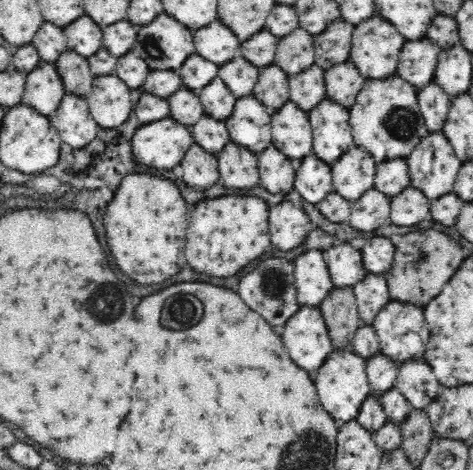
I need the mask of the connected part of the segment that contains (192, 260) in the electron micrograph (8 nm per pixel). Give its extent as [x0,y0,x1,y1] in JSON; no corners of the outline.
[186,197,270,279]

